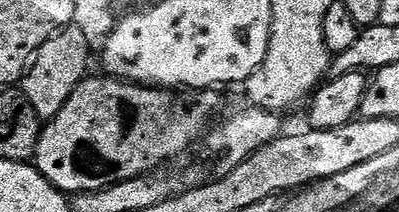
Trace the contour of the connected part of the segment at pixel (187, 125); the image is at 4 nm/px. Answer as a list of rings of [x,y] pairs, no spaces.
[[[105,74],[94,75],[87,75],[80,86],[72,90],[72,98],[64,102],[56,118],[45,121],[32,159],[38,172],[44,174],[52,186],[67,194],[99,192],[108,186],[147,175],[151,171],[149,168],[180,155],[197,139],[199,141],[211,125],[210,119],[218,108],[210,94],[199,95],[202,97],[195,104],[174,104],[173,98],[169,96],[171,93],[161,88],[132,84]]]

